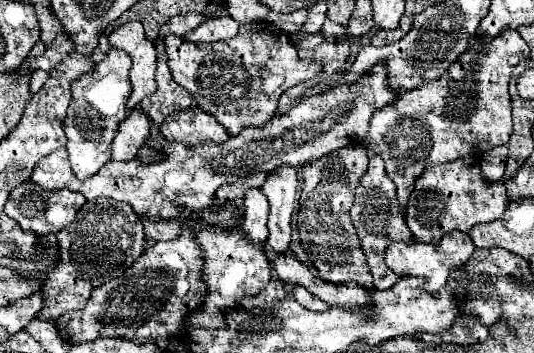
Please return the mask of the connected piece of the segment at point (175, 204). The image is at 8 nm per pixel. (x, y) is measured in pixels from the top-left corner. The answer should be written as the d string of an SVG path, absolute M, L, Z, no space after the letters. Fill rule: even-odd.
M376 65L374 71L360 77L352 85L342 85L330 93L320 93L308 97L294 105L288 113L276 115L266 125L246 127L242 133L228 137L222 145L204 143L202 145L182 145L176 141L164 141L164 137L148 139L146 145L160 153L156 163L144 165L138 159L128 163L110 161L100 173L88 181L74 177L68 161L66 149L54 151L50 157L44 157L32 173L32 181L44 189L70 189L82 193L88 201L98 197L110 197L114 201L128 203L136 215L152 221L172 221L178 219L184 211L200 211L212 205L214 193L226 183L234 183L250 173L274 171L280 165L300 167L308 161L324 157L346 145L360 145L368 121L376 109L398 99L398 93L388 87L388 77L384 65Z

